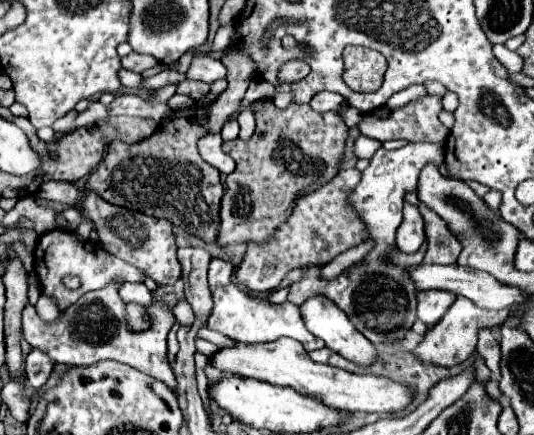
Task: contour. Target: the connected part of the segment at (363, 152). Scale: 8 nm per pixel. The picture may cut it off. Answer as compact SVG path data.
M357 136L357 138L355 138L355 148L353 148L353 152L355 152L357 158L367 158L367 160L369 160L379 146L381 146L381 144L377 144L375 140L371 140L371 138L367 138L367 136Z

